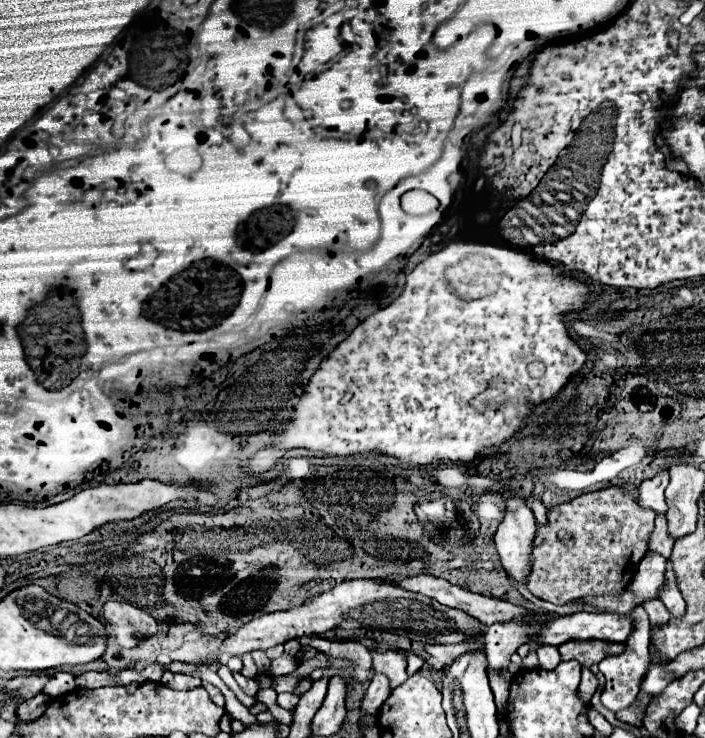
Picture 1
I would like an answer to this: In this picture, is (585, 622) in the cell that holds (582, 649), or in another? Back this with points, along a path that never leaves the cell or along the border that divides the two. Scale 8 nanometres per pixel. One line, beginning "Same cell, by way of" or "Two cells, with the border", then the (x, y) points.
Two cells, with the border (559, 646), (566, 644), (568, 641), (577, 641), (578, 639), (595, 639), (603, 642), (621, 643), (626, 645)

